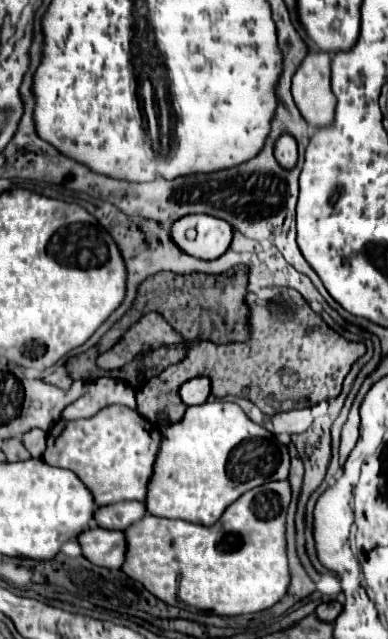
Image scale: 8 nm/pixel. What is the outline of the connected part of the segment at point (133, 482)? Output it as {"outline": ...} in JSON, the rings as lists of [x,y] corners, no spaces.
{"outline":[[[110,404],[96,412],[90,418],[84,420],[60,420],[50,432],[48,432],[48,448],[46,448],[46,464],[72,470],[92,492],[94,506],[106,506],[122,500],[138,500],[144,502],[146,498],[146,484],[150,480],[150,472],[158,454],[160,444],[160,428],[156,424],[150,424],[144,416],[140,416],[136,410],[122,406],[122,404]]]}

